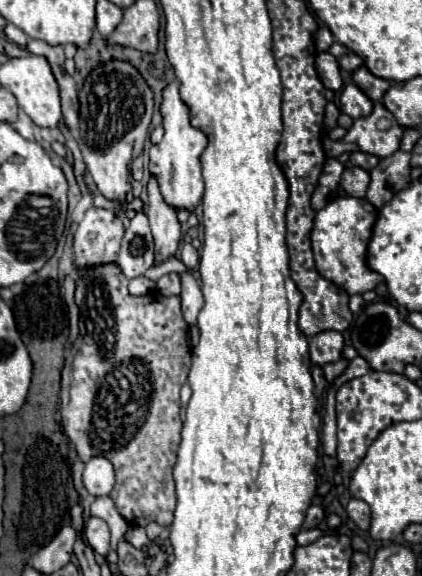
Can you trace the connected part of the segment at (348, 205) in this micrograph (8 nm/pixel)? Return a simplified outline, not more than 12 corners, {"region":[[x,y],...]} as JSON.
{"region":[[331,199],[311,231],[317,271],[347,295],[383,277],[365,261],[377,209]]}

